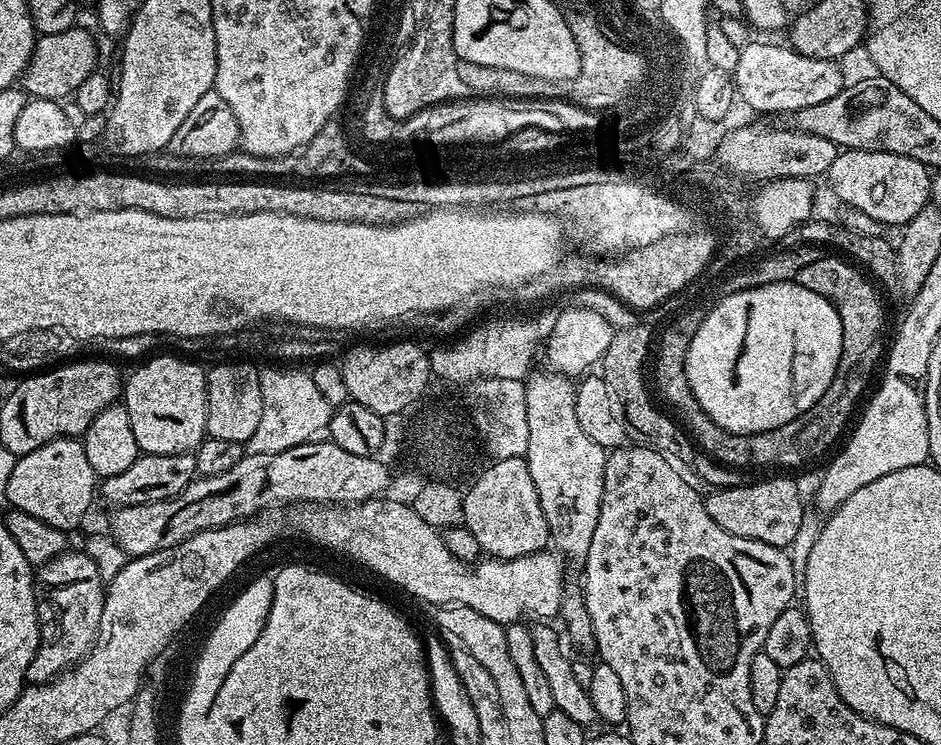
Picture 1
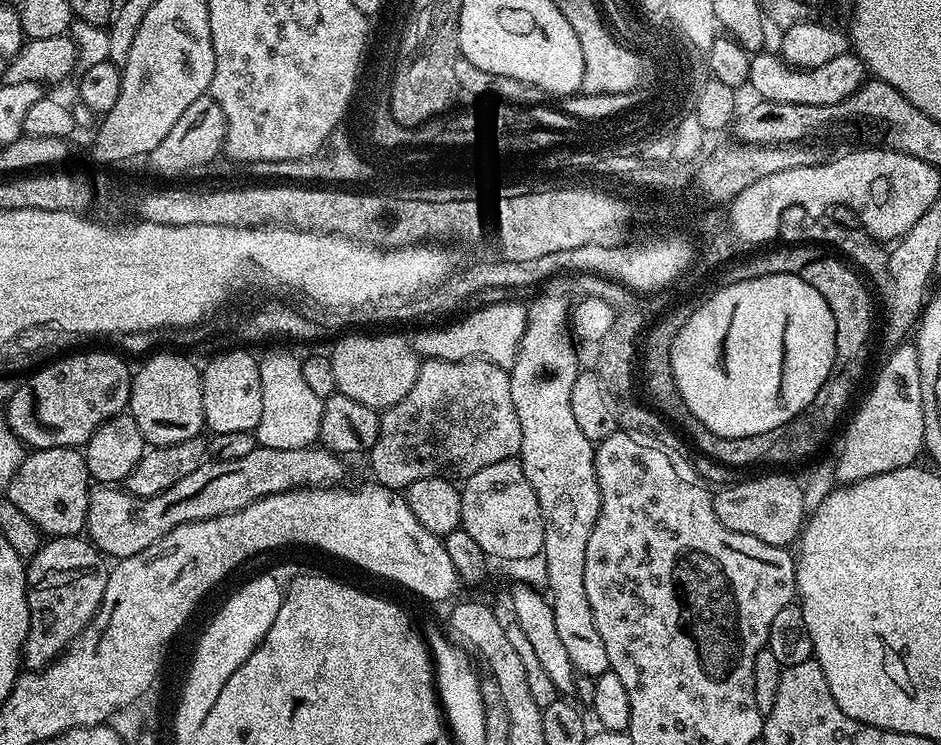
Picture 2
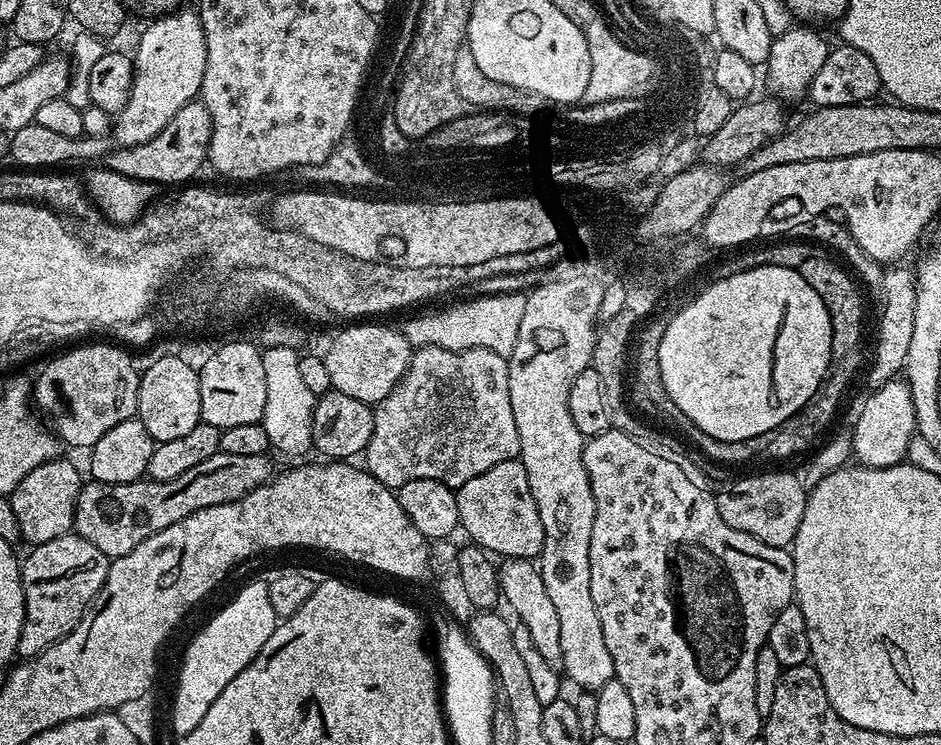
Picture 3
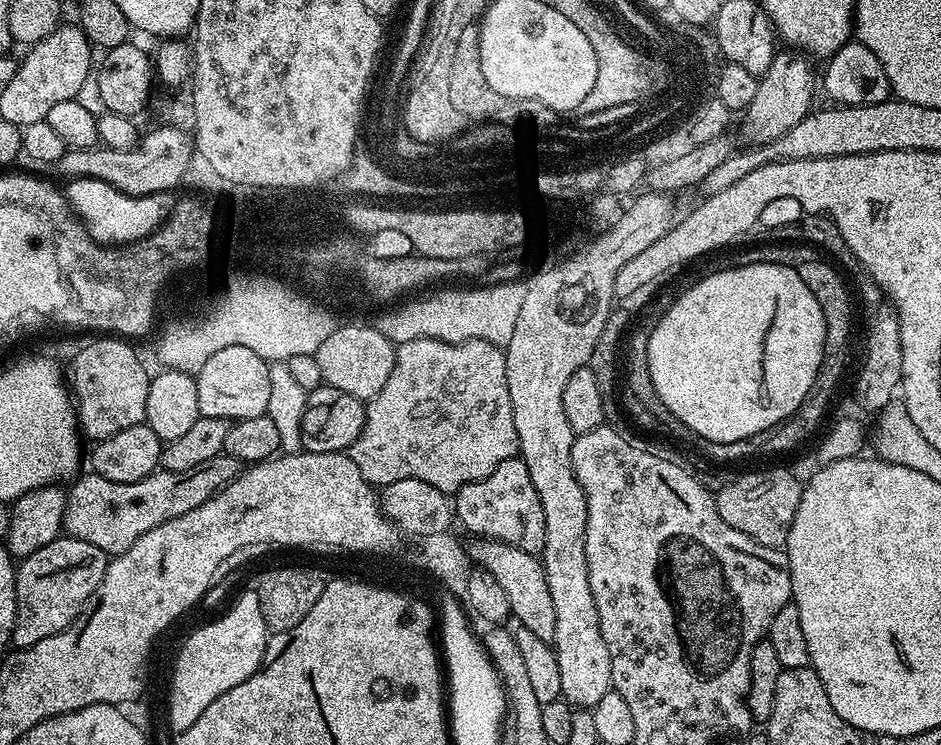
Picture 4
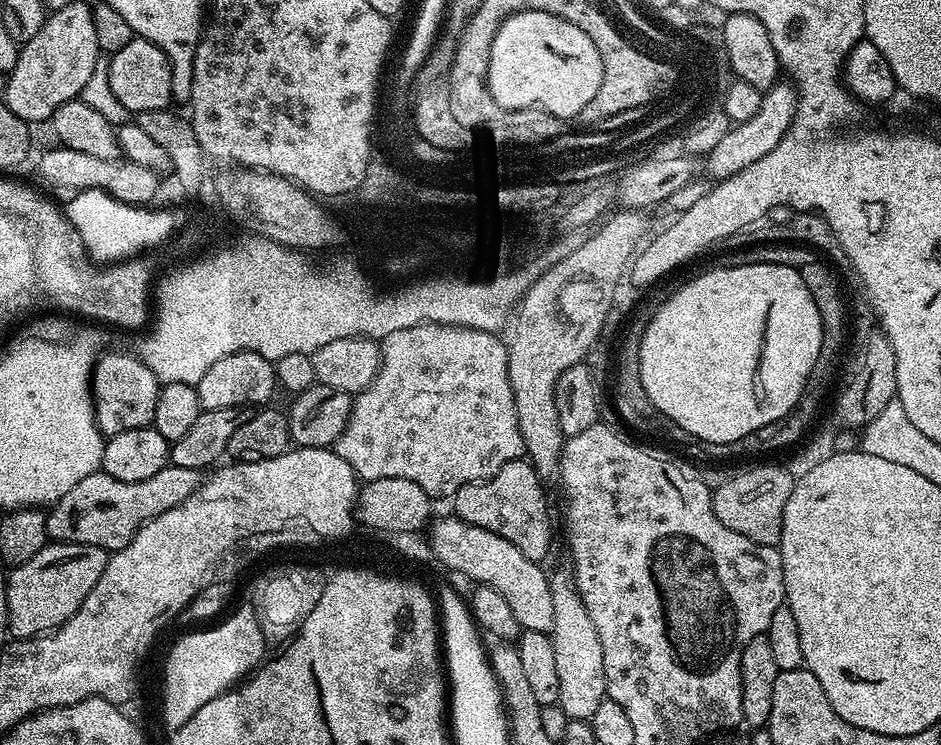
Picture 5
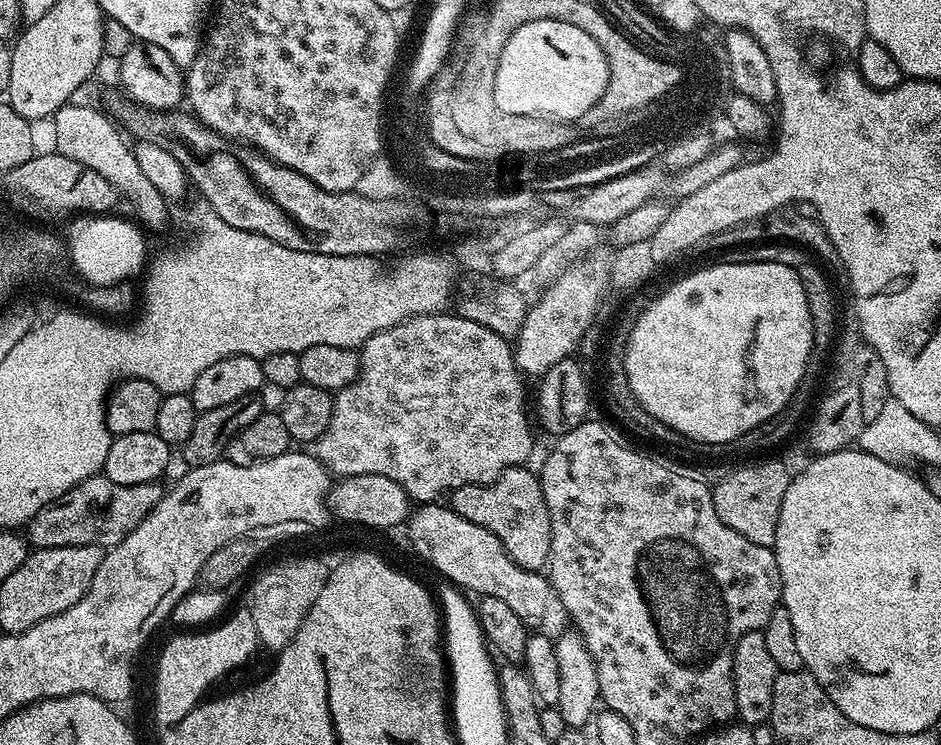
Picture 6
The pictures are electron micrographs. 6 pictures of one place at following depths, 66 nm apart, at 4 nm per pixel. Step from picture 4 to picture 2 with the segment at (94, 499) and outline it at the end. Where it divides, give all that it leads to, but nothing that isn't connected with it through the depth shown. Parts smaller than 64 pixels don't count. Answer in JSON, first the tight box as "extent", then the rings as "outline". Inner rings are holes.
{"extent":[86,446,345,560],"outline":[[[257,446],[241,460],[222,462],[212,460],[198,466],[194,474],[186,474],[182,482],[170,486],[157,496],[136,496],[120,486],[96,486],[89,491],[88,509],[86,510],[86,536],[105,557],[124,560],[128,556],[146,550],[154,542],[158,542],[170,530],[195,520],[214,518],[222,514],[230,514],[250,506],[258,498],[266,498],[270,494],[288,492],[292,488],[327,488],[341,483],[344,476],[345,461],[334,452],[323,446],[311,446],[304,449],[270,449]]]}

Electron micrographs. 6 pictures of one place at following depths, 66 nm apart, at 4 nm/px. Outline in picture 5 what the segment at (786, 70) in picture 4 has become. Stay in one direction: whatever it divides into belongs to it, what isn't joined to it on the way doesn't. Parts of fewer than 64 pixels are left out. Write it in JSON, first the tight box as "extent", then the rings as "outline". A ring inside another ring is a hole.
{"extent":[706,82,796,182],"outline":[[[777,82],[763,93],[754,118],[746,118],[735,126],[729,127],[726,138],[722,138],[722,142],[718,142],[718,146],[714,146],[714,150],[708,152],[706,176],[709,181],[719,182],[738,174],[738,170],[746,170],[746,166],[754,166],[754,162],[758,162],[758,158],[766,158],[766,154],[770,154],[770,150],[774,150],[774,146],[778,146],[778,142],[782,142],[792,121],[792,113],[796,110],[795,87],[791,83],[784,83]]]}

